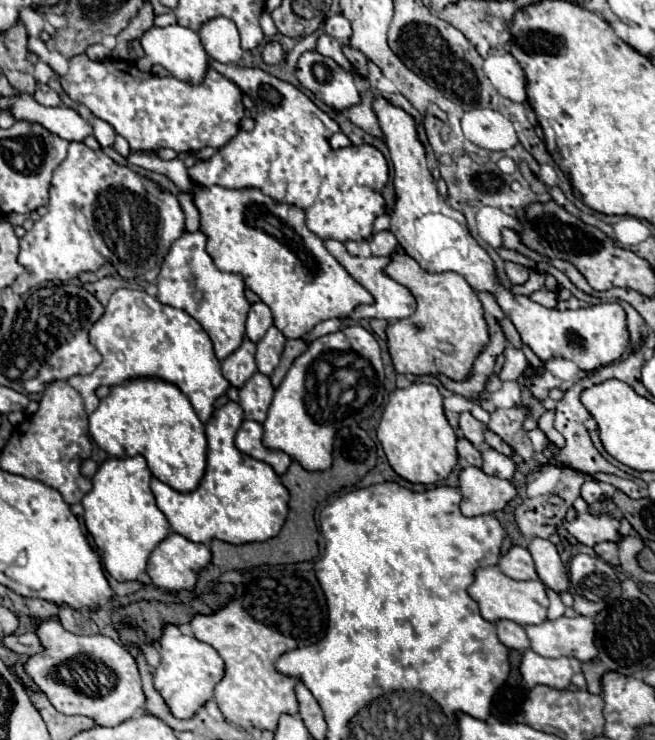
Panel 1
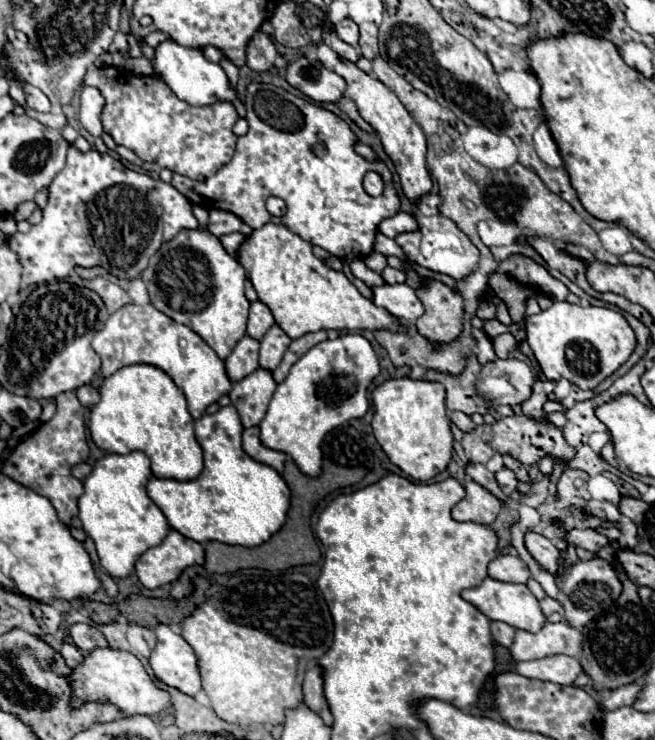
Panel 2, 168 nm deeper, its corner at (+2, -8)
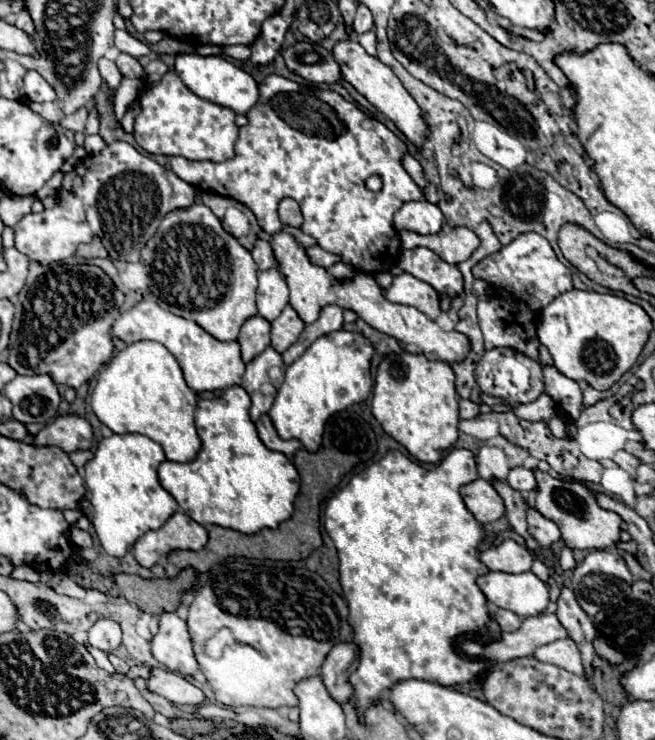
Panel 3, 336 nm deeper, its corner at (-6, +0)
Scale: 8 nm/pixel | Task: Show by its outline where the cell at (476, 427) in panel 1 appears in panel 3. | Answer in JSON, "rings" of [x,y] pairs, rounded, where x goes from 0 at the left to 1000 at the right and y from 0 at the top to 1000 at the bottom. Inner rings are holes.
{"rings":[[[701,541],[701,562],[704,565],[728,565],[731,562],[731,546],[719,541]]]}

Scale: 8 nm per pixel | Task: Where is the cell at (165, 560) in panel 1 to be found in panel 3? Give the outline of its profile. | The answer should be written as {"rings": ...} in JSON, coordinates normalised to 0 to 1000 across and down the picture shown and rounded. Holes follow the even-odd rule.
{"rings":[[[267,692],[243,716],[227,716],[203,738],[206,757],[231,768],[261,743],[307,743],[316,735],[316,716],[279,692]]]}

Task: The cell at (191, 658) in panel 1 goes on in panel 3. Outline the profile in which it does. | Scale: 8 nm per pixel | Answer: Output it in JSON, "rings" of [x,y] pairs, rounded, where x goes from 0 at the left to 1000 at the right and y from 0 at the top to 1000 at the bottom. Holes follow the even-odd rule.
{"rings":[[[264,827],[243,832],[243,854],[231,862],[231,884],[252,903],[276,908],[279,914],[295,914],[304,905],[285,843]]]}

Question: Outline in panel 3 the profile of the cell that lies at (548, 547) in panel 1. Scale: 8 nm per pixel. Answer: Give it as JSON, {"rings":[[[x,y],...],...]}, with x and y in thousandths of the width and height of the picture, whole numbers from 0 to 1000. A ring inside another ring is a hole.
{"rings":[[[808,686],[805,689],[805,708],[808,708],[808,722],[820,730],[823,738],[841,738],[847,730],[856,727],[856,719],[850,714],[847,705],[841,705],[838,700],[832,700],[829,695],[823,695],[823,689]]]}

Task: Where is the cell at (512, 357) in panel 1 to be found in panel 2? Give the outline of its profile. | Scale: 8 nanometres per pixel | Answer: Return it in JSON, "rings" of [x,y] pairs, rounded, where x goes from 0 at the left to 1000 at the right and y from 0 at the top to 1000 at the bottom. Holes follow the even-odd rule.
{"rings":[[[782,482],[771,486],[757,485],[750,492],[750,508],[768,508],[786,524],[783,535],[762,541],[765,546],[789,549],[789,546],[795,546],[795,543],[802,543],[808,538],[811,522],[814,522],[814,505],[811,505],[811,497],[802,489]]]}

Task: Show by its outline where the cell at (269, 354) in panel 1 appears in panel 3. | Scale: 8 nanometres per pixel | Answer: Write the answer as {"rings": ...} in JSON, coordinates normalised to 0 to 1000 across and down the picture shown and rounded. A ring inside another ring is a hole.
{"rings":[[[438,411],[426,424],[426,430],[414,435],[414,468],[423,476],[435,476],[456,457],[463,443],[466,443],[463,432],[453,427],[444,411]]]}

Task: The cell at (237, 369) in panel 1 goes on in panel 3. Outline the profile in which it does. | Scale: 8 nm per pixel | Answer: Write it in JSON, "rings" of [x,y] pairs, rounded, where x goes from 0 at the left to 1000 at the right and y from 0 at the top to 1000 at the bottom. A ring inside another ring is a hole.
{"rings":[[[383,427],[368,441],[362,462],[368,465],[368,481],[374,489],[386,486],[395,476],[402,476],[411,468],[411,449],[414,438],[398,427]]]}

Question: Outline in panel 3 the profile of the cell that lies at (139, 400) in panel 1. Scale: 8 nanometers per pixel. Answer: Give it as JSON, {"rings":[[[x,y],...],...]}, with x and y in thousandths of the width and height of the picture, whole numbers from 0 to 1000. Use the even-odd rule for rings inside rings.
{"rings":[[[203,462],[176,478],[148,511],[139,532],[145,562],[176,586],[218,586],[246,600],[255,622],[285,624],[304,611],[304,589],[295,570],[301,535],[282,519],[264,478],[243,462]]]}

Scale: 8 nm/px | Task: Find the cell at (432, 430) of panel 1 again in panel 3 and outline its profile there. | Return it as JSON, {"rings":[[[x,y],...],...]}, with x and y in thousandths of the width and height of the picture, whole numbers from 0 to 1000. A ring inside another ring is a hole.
{"rings":[[[615,476],[609,481],[591,481],[579,492],[566,554],[585,581],[615,600],[631,619],[670,624],[701,589],[698,541],[695,505],[682,489],[655,486],[643,476]]]}

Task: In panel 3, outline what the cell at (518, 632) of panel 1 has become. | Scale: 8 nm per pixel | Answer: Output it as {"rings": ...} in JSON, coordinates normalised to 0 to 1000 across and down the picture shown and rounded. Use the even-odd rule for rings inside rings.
{"rings":[[[759,824],[759,827],[756,827],[756,838],[759,838],[759,843],[765,846],[768,854],[783,854],[783,851],[792,849],[792,843],[798,841],[798,835],[789,832],[789,830],[780,827],[780,824]]]}

